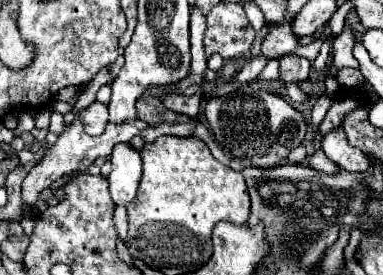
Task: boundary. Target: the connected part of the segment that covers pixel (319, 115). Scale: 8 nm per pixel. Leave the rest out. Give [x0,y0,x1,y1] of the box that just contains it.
[311,95,333,132]

